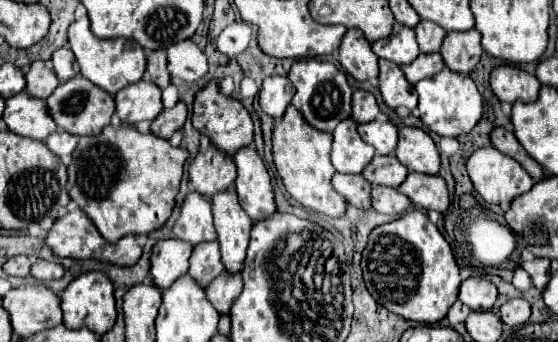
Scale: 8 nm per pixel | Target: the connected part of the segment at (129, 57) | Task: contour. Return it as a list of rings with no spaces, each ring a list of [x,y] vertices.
[[[82,16],[80,20],[76,20],[70,28],[68,28],[68,42],[70,48],[80,64],[80,74],[84,78],[88,78],[92,84],[104,88],[106,92],[110,92],[112,96],[122,90],[124,86],[138,82],[146,70],[146,54],[144,48],[128,38],[108,38],[102,40],[98,36],[92,34],[90,30],[90,20],[88,16]]]

